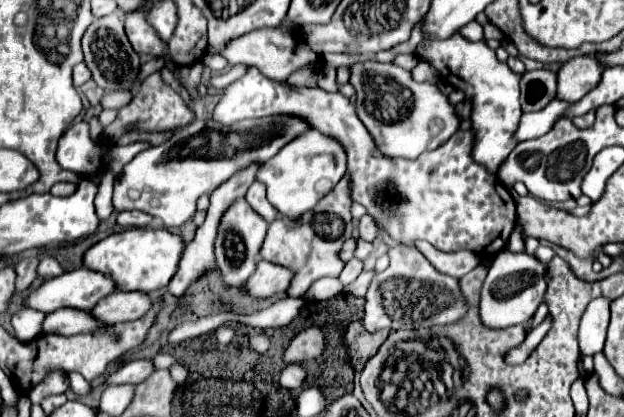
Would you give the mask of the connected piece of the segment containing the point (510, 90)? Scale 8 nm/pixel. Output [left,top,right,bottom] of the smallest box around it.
[414,33,522,173]

